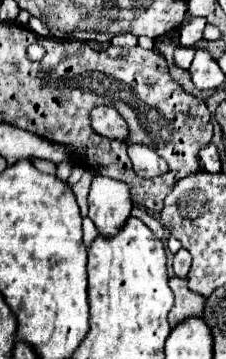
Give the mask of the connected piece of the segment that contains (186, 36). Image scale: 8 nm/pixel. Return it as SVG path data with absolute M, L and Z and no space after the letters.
M190 18L190 22L184 24L178 36L178 46L182 48L196 48L202 40L202 32L206 26L206 18Z

